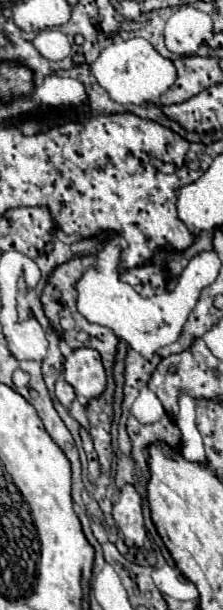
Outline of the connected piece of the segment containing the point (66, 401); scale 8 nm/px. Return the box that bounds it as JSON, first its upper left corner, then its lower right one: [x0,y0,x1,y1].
[55,375,75,407]

